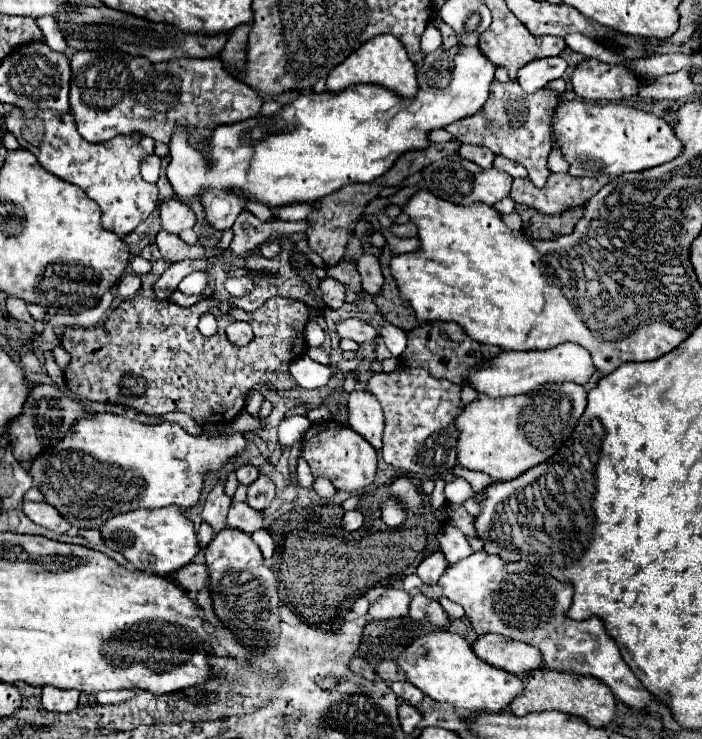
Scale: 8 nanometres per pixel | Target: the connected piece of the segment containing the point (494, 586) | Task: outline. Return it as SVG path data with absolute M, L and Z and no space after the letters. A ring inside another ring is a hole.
M481 550L481 552L471 554L469 558L453 564L453 566L447 566L447 570L443 572L443 576L439 578L439 582L435 586L423 588L423 584L421 584L419 588L427 598L439 600L439 596L447 596L455 604L463 606L465 616L471 620L471 626L475 628L477 634L495 632L495 634L501 634L505 638L531 644L531 646L541 650L543 664L547 668L553 668L553 670L559 670L559 672L575 672L575 674L583 674L583 676L595 676L595 678L603 680L613 690L617 700L635 708L637 712L641 712L641 716L643 716L643 712L647 712L647 716L655 716L655 720L661 722L661 714L653 712L653 708L651 708L653 706L651 692L647 692L647 688L643 688L641 680L621 660L619 648L617 648L615 640L611 640L611 636L607 634L603 620L597 618L597 616L591 616L587 620L577 622L577 620L571 620L567 616L567 610L569 610L571 600L573 600L573 584L571 582L555 580L551 574L547 574L537 564L505 562L501 556L487 554L487 552Z

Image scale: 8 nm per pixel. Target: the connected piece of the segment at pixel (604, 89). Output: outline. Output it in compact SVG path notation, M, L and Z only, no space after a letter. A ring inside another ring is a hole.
M585 58L575 68L571 84L577 96L586 101L620 103L637 94L639 78L625 66Z

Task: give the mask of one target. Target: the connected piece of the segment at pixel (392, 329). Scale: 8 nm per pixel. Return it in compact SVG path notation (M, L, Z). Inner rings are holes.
M383 318L380 335L392 356L400 357L407 345L406 332Z

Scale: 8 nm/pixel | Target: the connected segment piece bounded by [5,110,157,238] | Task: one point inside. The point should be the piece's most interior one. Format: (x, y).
(108, 173)

